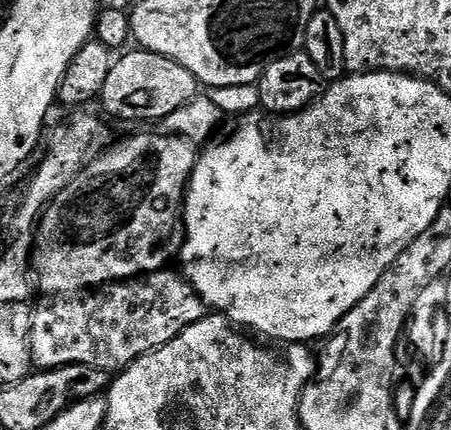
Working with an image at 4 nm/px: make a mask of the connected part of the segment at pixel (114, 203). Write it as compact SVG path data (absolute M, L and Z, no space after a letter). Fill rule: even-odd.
M162 130L156 132L139 132L128 140L112 143L110 147L99 153L83 173L73 181L61 194L47 205L37 224L37 235L33 248L33 268L37 273L37 284L41 289L41 299L34 309L31 318L31 358L34 367L39 370L49 368L63 368L67 364L84 364L100 368L112 374L129 367L137 358L154 352L156 348L165 346L177 338L193 322L202 320L208 315L209 309L203 299L195 293L195 287L189 283L178 271L167 268L167 263L173 260L173 250L180 247L185 235L183 230L183 197L187 195L187 184L191 181L191 175L195 169L195 163L199 161L200 153L195 152L196 141L188 140L185 136L172 134Z

